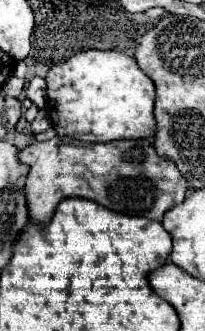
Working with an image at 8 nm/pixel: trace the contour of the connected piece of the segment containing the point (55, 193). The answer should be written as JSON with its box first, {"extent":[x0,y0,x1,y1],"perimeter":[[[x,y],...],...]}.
{"extent":[19,140,187,226],"perimeter":[[[117,140],[89,146],[59,146],[59,156],[37,156],[37,146],[19,152],[19,162],[29,166],[27,208],[29,220],[43,226],[65,198],[87,198],[109,210],[161,222],[165,212],[185,200],[187,182],[169,158],[157,156],[149,140]]]}

